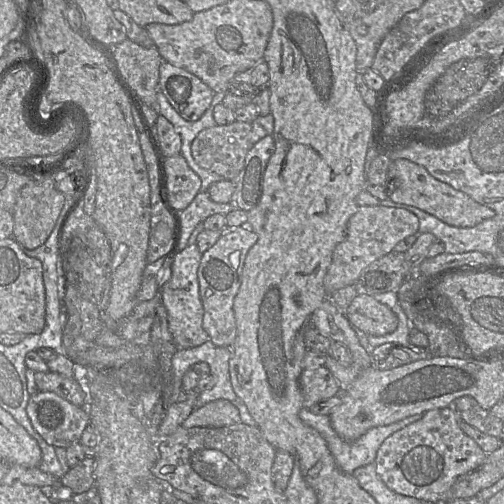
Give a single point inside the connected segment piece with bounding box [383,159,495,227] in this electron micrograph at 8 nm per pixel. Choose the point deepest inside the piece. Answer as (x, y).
(415, 186)

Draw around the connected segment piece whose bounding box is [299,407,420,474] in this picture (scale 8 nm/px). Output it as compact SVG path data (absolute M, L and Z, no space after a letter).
M303 407L299 417L323 436L337 466L348 474L374 462L380 445L387 437L420 419L417 414L411 415L393 424L371 428L354 441L345 441L333 429L329 415L317 415Z

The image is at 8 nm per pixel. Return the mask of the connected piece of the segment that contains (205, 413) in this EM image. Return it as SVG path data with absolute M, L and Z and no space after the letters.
M218 399L194 408L188 418L182 423L182 427L209 427L221 428L240 423L237 407L230 401Z

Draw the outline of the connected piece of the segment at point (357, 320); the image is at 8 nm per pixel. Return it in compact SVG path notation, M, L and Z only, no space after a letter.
M367 293L357 294L345 315L353 327L359 328L368 336L390 334L398 326L395 313Z

